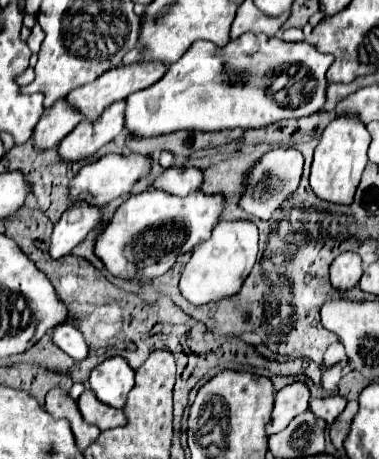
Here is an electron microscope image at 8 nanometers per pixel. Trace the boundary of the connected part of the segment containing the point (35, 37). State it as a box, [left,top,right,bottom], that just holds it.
[28,23,44,53]

